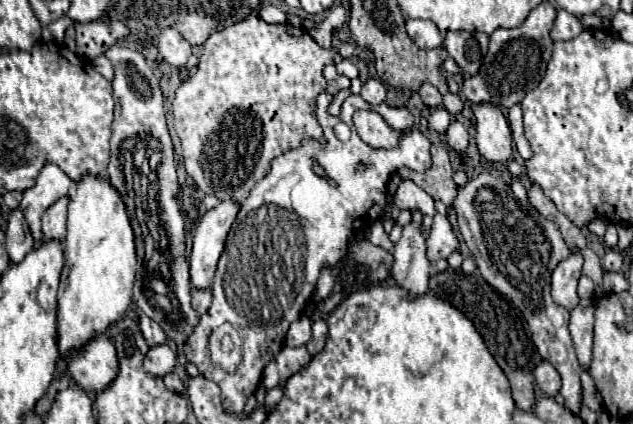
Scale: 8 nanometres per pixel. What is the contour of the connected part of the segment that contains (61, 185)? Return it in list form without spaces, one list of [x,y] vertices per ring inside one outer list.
[[[47,162],[39,172],[39,182],[23,192],[21,208],[37,240],[41,238],[41,214],[61,196],[67,196],[71,184],[71,178],[65,176],[65,172],[61,172],[57,164]]]

